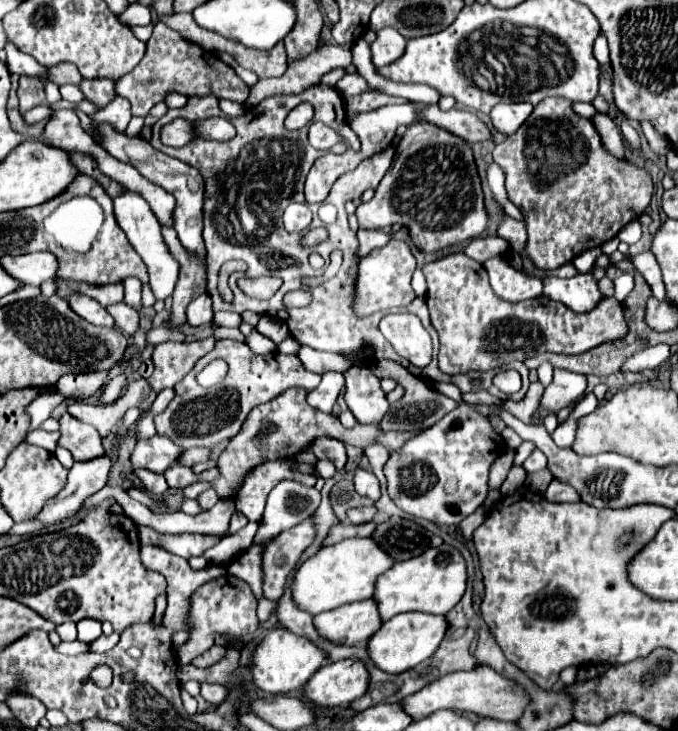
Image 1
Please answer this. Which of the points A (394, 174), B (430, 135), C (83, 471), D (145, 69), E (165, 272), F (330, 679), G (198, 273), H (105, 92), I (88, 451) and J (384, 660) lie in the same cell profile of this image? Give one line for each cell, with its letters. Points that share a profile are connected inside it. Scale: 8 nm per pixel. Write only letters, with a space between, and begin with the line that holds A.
A B
C
D
E
F
G
H
I
J

